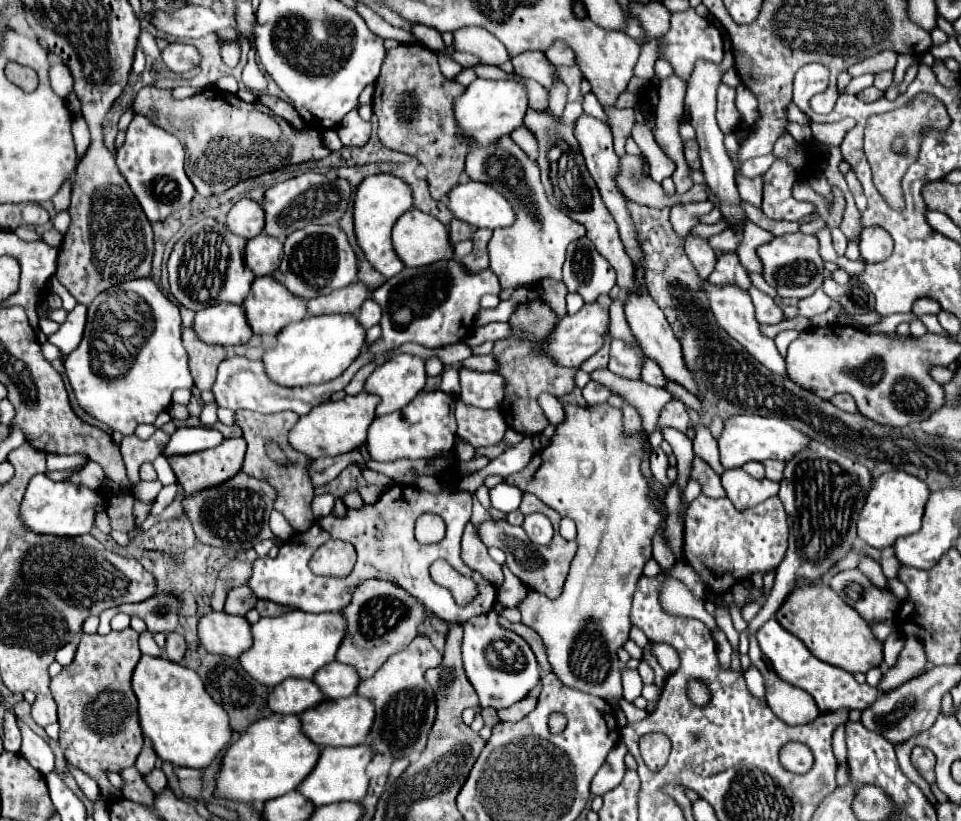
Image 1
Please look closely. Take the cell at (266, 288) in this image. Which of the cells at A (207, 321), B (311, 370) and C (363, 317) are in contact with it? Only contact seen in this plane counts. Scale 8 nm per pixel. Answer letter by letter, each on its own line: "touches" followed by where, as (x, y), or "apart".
A: touches (246, 320)
B: touches (289, 324)
C: apart

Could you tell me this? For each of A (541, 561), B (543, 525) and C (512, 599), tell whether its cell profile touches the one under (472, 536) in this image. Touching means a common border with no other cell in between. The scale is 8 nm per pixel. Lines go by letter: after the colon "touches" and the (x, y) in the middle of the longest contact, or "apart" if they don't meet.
A: touches (480, 538)
B: apart
C: touches (503, 579)

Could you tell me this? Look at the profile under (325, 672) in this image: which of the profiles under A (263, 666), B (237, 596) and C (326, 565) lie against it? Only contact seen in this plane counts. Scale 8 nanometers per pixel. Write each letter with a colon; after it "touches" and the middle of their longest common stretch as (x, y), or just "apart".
A: touches (321, 667)
B: apart
C: apart

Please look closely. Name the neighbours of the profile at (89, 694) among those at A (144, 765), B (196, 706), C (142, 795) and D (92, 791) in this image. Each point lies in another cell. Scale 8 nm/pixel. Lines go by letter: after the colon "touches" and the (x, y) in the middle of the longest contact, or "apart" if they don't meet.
A: touches (139, 752)
B: touches (136, 698)
C: touches (125, 768)
D: touches (87, 775)

